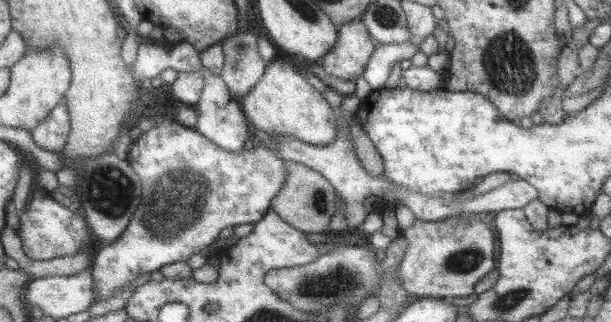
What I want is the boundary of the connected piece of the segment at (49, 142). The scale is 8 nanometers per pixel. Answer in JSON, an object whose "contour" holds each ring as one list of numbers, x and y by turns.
{"contour":[[66,102,58,104,35,129,30,131,34,142,50,152,62,151,66,144,71,122]]}

